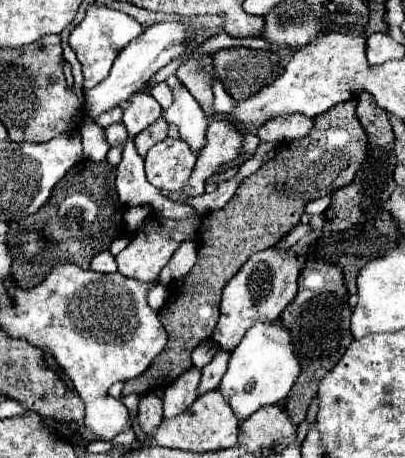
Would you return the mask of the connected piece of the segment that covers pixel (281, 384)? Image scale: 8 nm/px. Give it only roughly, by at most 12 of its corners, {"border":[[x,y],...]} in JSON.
{"border":[[280,322],[234,348],[218,390],[242,422],[288,396],[300,364]]}

